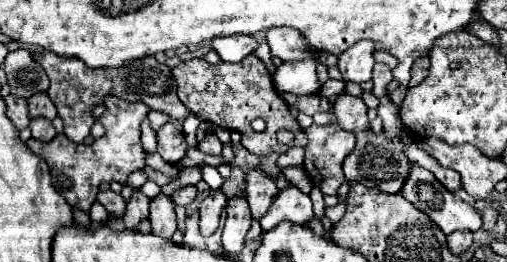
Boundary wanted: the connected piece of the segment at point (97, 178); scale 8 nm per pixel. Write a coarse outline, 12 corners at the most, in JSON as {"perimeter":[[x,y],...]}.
{"perimeter":[[115,96],[105,136],[27,140],[51,184],[89,212],[105,182],[145,168],[139,124],[149,108]]}

